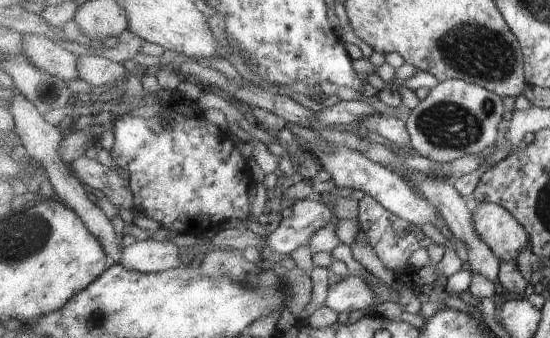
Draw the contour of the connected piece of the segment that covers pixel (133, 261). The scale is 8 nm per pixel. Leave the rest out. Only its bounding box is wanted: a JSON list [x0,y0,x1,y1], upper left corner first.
[121,240,183,273]

